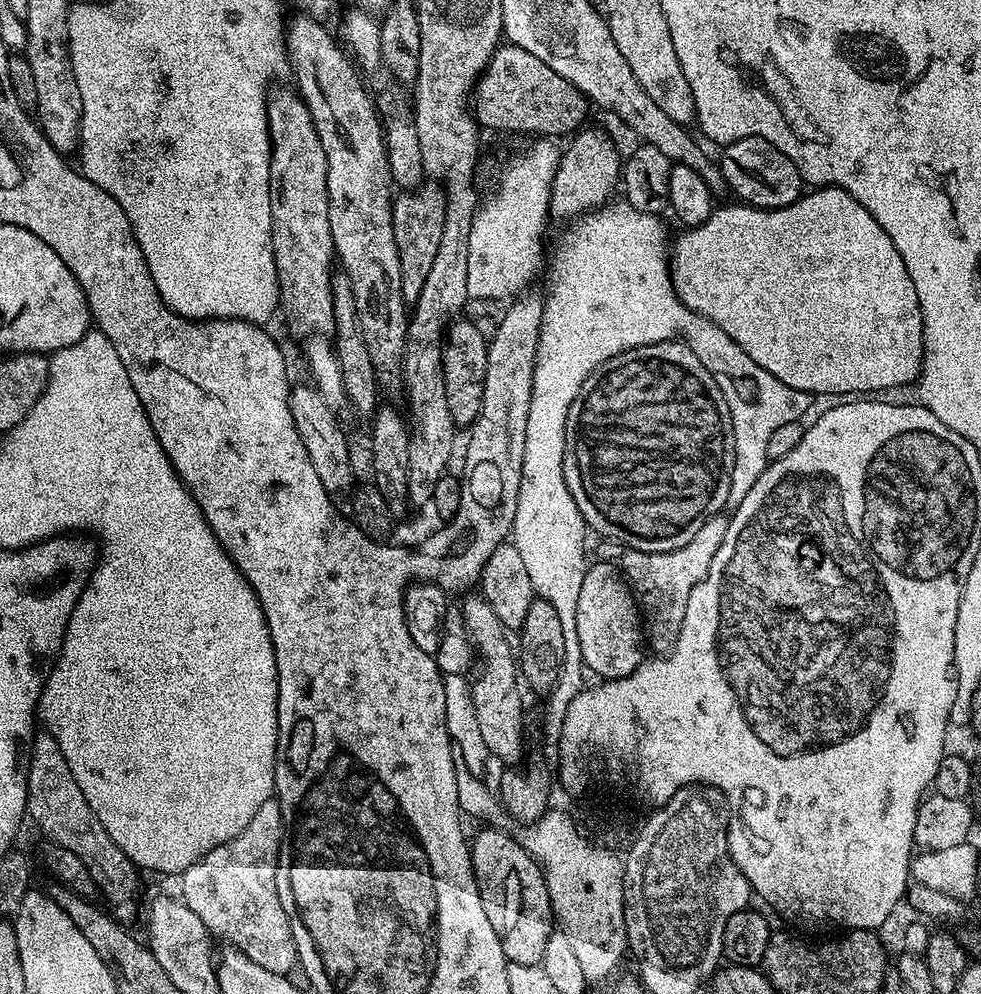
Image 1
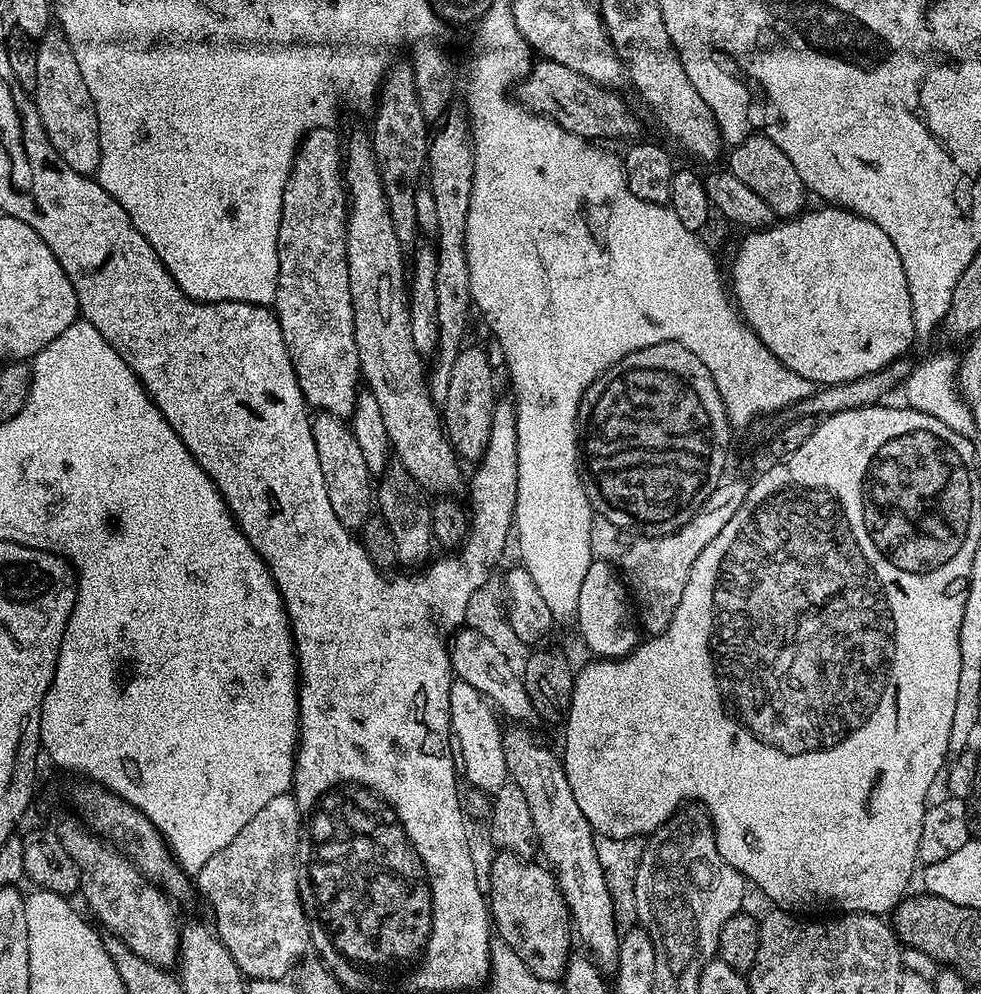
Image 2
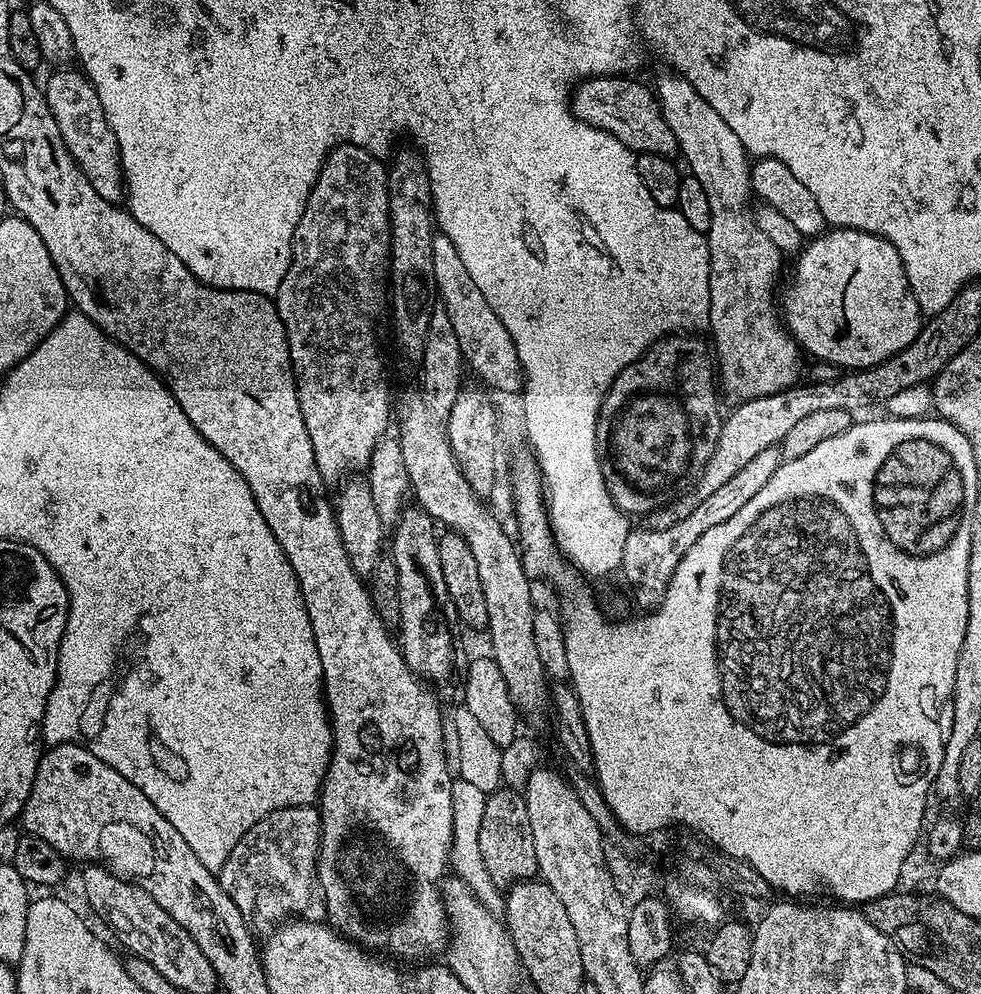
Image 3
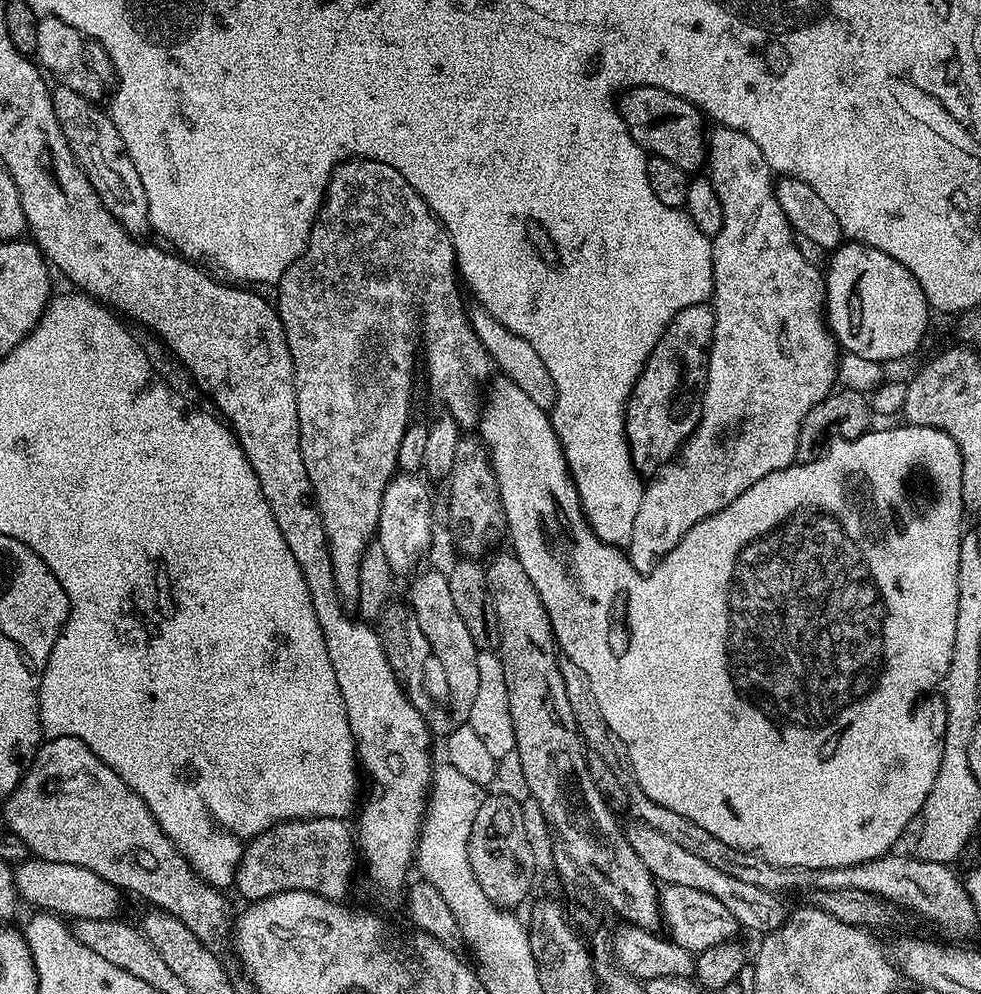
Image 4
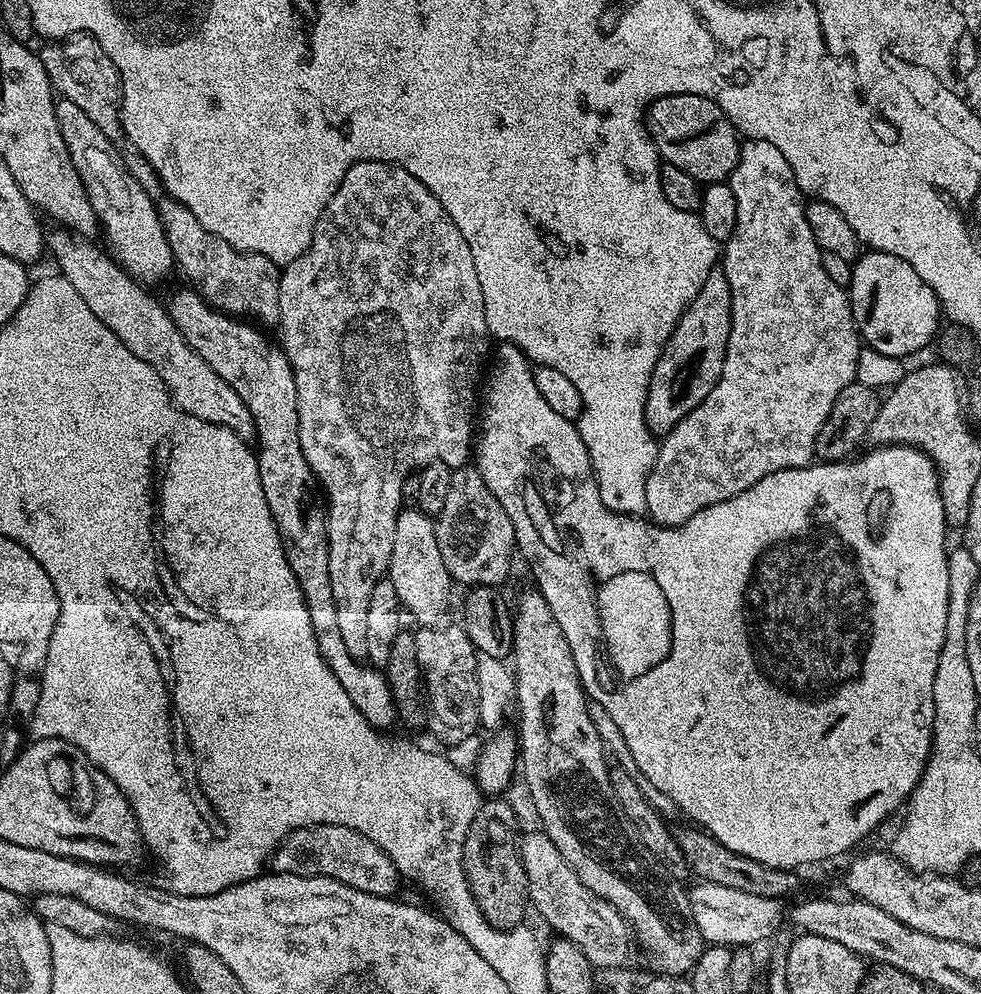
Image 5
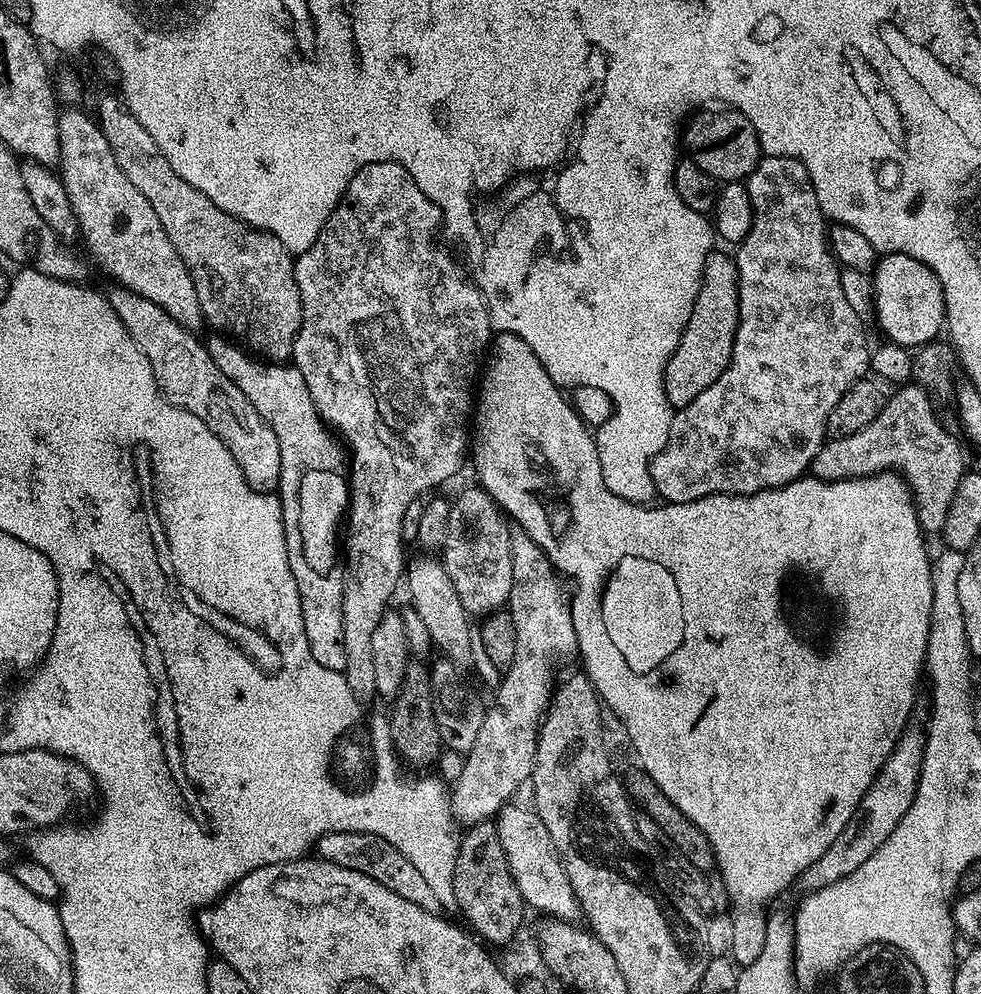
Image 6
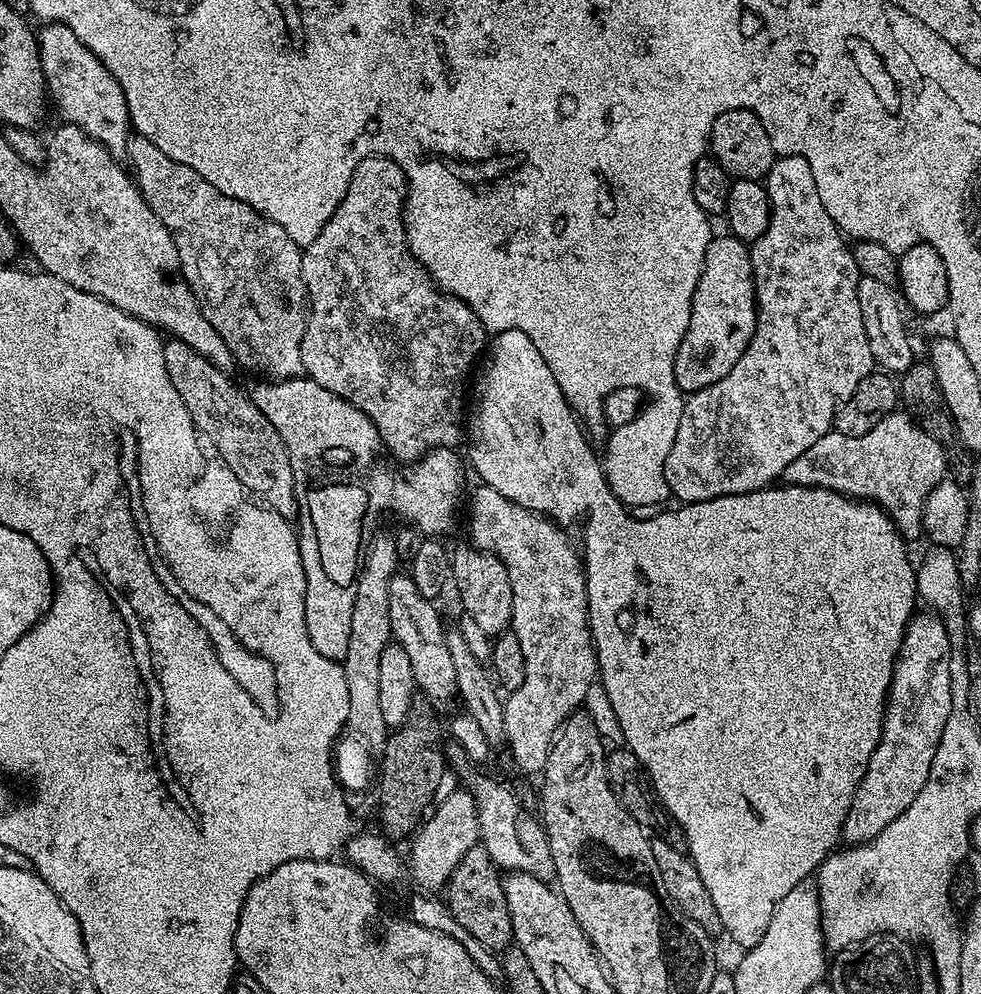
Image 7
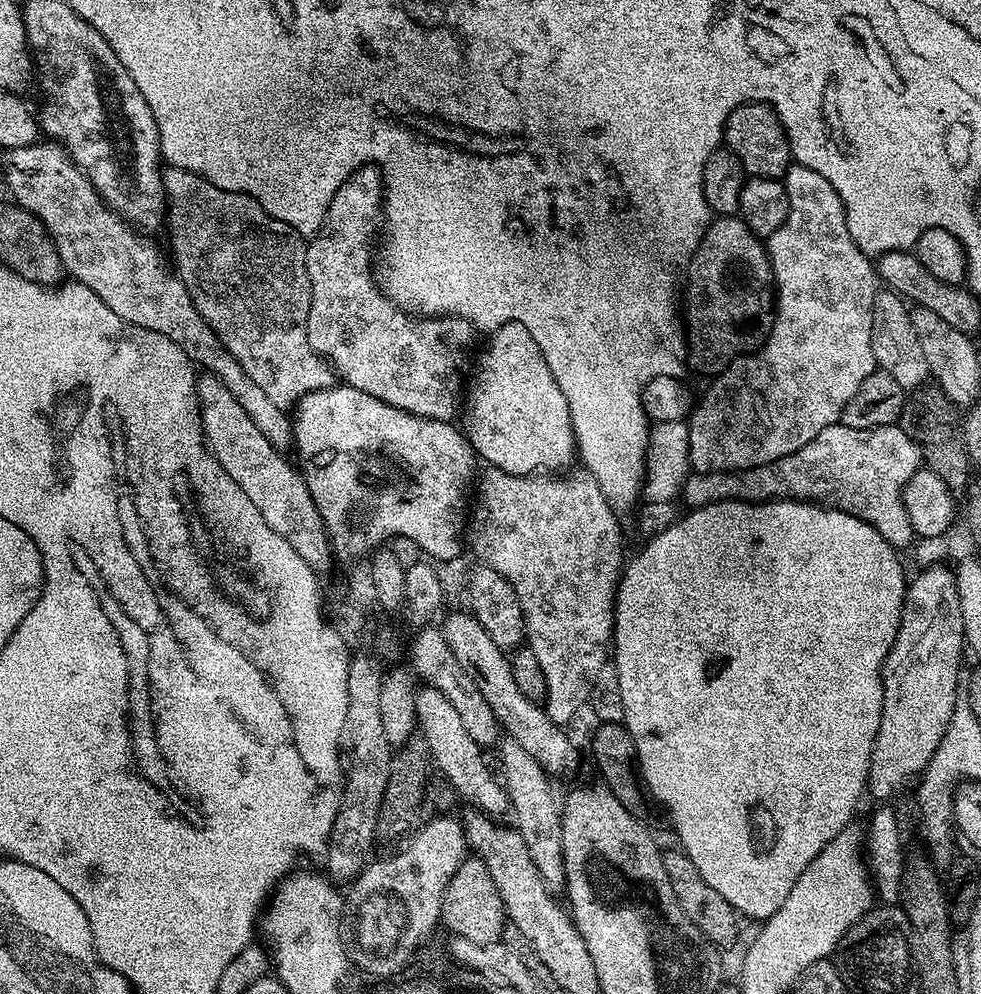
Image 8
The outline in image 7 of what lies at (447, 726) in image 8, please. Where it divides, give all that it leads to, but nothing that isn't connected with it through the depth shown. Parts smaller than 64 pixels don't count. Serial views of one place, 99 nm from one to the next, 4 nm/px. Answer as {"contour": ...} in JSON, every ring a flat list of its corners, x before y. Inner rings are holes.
{"contour":[[476,772,466,784,467,791,476,800,478,822,480,823,480,840,482,847,488,851,490,858,498,866,512,864,513,869,537,876,539,880,551,881,556,875,554,858,548,845,548,836,543,825,534,822,528,816,524,820,524,833,520,836,520,800,504,784,491,780,488,776]]}

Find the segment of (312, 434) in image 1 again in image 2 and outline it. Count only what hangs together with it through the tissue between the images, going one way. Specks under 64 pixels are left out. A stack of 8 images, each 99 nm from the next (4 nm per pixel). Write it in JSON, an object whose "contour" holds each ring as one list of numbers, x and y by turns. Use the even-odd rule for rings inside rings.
{"contour":[[330,412,313,415,311,422,322,478,326,478,326,494,330,494,330,506,334,506,336,518,349,530,363,529,374,512,374,477,362,458,358,438,354,438,351,427,341,417]]}

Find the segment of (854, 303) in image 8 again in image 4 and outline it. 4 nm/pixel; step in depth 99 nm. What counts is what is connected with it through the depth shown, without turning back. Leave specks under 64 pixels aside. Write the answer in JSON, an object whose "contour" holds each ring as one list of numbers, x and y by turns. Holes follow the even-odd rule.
{"contour":[[716,126,716,129,709,131,706,136,706,175,709,182,714,186,714,194,718,194,718,202,722,202,722,230,711,237,712,242,712,294,710,303,714,310,714,334,712,343,708,349,708,383,704,385,704,396,700,399,700,421,695,432,684,441,684,447,680,449,675,460,669,460,667,464,659,469,660,472,652,481,644,484,642,502,638,502,638,514,634,517,634,530,630,534,626,545,626,555,628,561,634,566,634,570,645,574,653,572,660,565,660,560,684,537,691,528,698,526,706,518,718,514,738,494,746,494,754,482,766,478,766,474,774,474,774,470,789,468,796,463,796,450,798,448,798,434,802,430,802,422,806,414,818,402,822,402,831,396,837,387,837,368,839,366,841,349,838,347,835,336,828,328,826,319,826,305,824,303,824,276,821,269,815,264,806,262,796,245,796,236,792,227,788,225,786,214,782,212,782,206,778,206,776,197,776,185,774,183,774,173,771,166,766,162,762,150,758,150,758,142,750,138,744,132,739,132,733,128],[736,428,736,436,728,436,724,444,716,444,727,432,732,432]]}

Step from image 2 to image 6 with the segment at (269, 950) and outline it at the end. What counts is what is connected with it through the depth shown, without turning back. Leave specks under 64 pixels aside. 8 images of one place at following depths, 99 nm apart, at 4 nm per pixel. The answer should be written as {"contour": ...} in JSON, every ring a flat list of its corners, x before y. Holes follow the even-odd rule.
{"contour":[[348,830,324,832,314,846,315,855,326,862,334,862,334,866,346,866,346,870,358,870,358,874,366,874,366,878,382,882,386,890,394,890,394,894,406,898,406,902,414,902,414,906,422,906,422,910,435,913,441,911,438,898,434,898,430,886,422,878,421,872,410,863,410,858,406,858,406,854,394,850,390,842,369,832,344,831]]}

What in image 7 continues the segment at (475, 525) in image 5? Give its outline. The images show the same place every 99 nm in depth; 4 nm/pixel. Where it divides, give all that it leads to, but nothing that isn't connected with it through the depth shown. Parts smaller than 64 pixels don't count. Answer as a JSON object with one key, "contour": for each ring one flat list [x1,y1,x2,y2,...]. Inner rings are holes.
{"contour":[[452,548,450,552,450,576,456,580,456,592,460,595,463,615,474,618,475,624,489,636,495,638,509,631,514,610,514,590,510,590,510,574,498,557,481,548]]}

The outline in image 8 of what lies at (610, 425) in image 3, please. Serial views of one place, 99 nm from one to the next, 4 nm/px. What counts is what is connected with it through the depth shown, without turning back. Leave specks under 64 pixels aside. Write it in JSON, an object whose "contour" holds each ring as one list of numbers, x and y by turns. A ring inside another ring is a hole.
{"contour":[[739,215,722,216,713,221,705,227,702,242,696,245,691,253,692,261,686,265,686,340,692,343,693,366,700,372,719,374,741,354,759,349,768,339,776,302,776,282,765,241,748,227,746,221]]}

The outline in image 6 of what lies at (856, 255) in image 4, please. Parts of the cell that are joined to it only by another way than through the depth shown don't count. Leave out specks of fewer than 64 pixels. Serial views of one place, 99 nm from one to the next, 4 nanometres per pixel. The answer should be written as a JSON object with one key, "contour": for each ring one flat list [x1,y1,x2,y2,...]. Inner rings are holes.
{"contour":[[890,252,877,259,871,277,876,303,874,320,897,349,915,350,941,335,946,324,944,291,930,266,918,262,918,258,910,258,910,254]]}

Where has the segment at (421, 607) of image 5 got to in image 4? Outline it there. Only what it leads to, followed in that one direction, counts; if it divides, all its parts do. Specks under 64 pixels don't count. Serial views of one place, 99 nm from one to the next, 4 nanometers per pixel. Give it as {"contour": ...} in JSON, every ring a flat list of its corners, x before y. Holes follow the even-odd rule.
{"contour":[[401,471,392,477,382,494,374,540,382,546,382,554,386,554,386,562,390,562,393,573,411,573,411,568,427,554,432,544,432,496,427,486,419,475]]}

